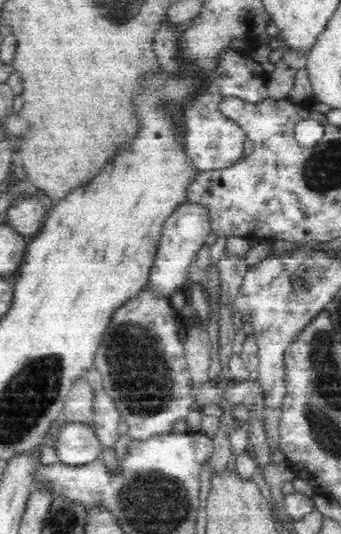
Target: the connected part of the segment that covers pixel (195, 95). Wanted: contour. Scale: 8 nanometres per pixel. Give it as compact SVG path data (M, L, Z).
M163 16L157 24L151 40L151 53L162 73L175 83L188 81L186 92L180 97L180 105L186 120L186 141L184 150L187 159L198 172L225 170L234 167L247 156L245 141L247 133L218 108L219 100L228 95L239 96L245 101L259 101L266 96L263 85L263 69L257 61L253 65L235 65L243 61L237 53L237 44L221 46L214 51L206 64L193 54L187 54L185 39L185 22L181 25L173 22L169 16Z

